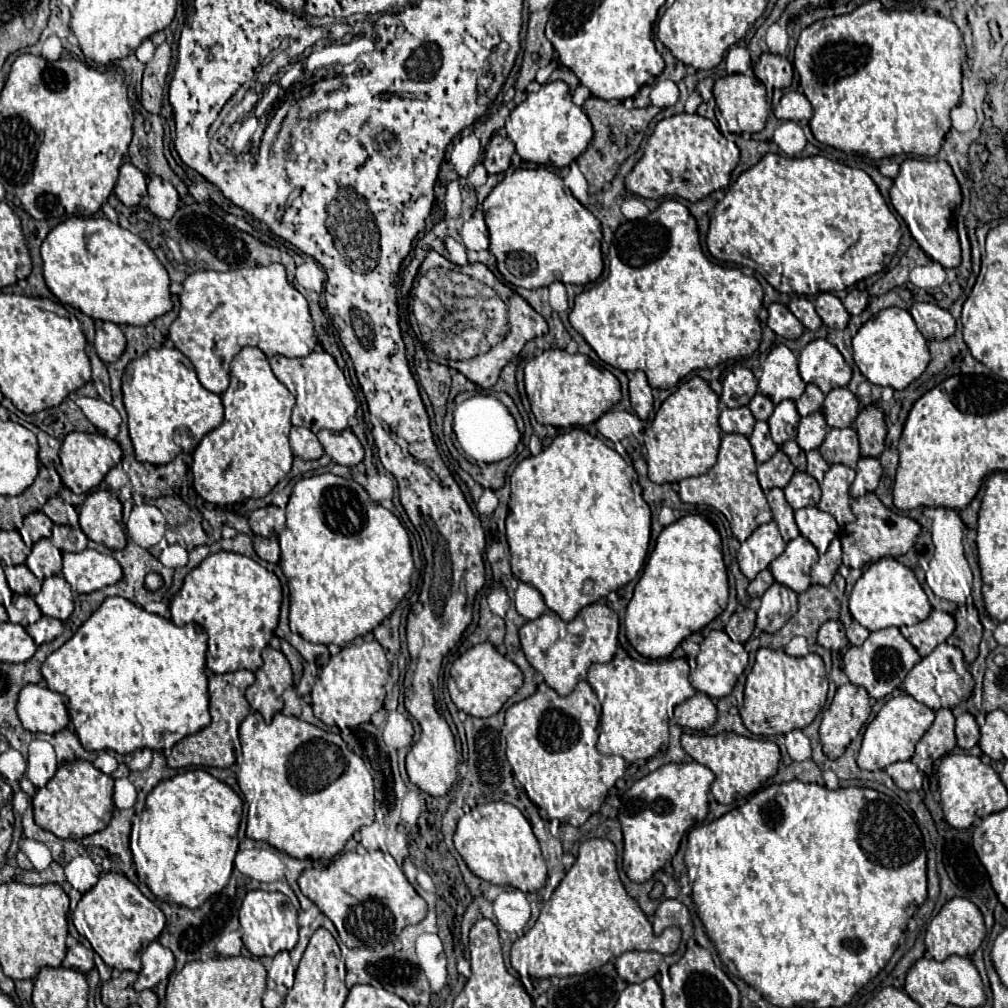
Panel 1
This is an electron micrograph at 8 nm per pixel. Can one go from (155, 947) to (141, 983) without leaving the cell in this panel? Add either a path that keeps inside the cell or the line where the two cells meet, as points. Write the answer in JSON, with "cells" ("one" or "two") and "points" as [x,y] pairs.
{"cells":"one","points":[[164,970],[147,984]]}

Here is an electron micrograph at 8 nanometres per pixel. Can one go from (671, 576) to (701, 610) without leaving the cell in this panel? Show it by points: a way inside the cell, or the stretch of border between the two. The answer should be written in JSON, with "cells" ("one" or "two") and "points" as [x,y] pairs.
{"cells":"one","points":[[677,596]]}

